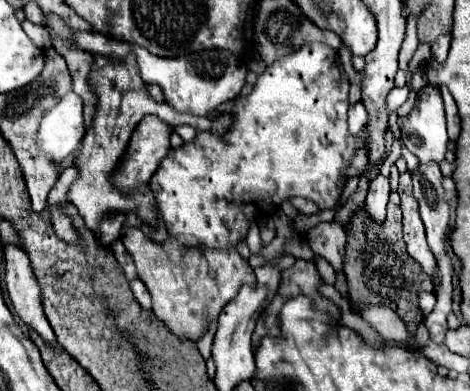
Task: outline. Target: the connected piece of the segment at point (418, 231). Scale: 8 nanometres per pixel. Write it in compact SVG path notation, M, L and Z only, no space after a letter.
M405 171L399 177L399 195L401 195L401 209L403 209L403 237L407 243L409 255L423 267L423 271L433 277L435 273L435 255L431 253L427 239L425 239L425 229L423 221L419 217L419 205L411 193L411 173Z

